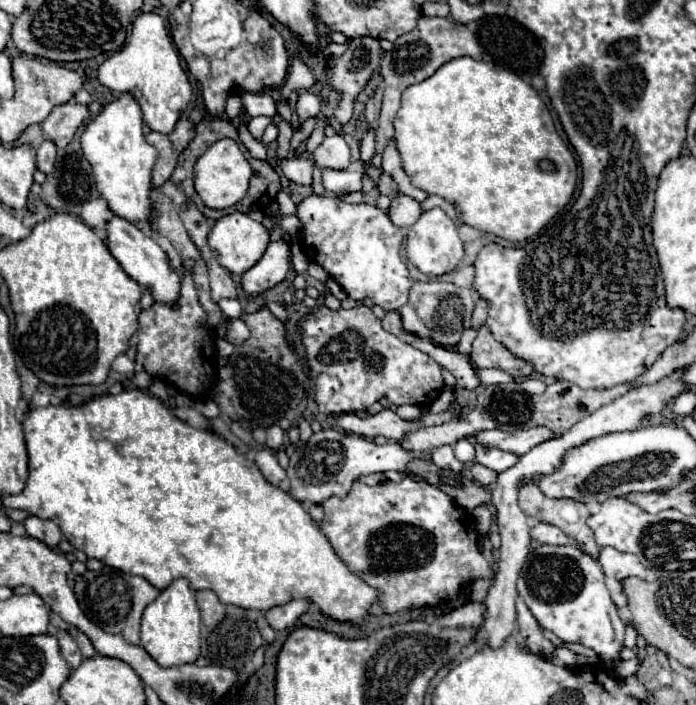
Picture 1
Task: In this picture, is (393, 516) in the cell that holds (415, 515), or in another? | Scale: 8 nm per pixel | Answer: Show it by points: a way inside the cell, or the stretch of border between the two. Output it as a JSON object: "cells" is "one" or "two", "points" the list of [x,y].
{"cells":"one","points":[[404,517]]}

